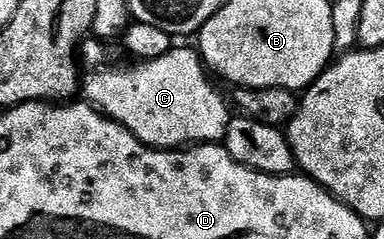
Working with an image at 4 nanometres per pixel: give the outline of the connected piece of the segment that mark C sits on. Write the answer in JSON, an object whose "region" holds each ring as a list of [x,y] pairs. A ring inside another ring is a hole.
{"region":[[[171,47],[160,59],[135,64],[135,69],[110,69],[90,71],[84,77],[85,100],[98,112],[123,125],[137,141],[152,149],[176,149],[187,143],[222,143],[226,140],[226,128],[232,118],[231,106],[222,99],[210,83],[208,70],[199,54],[190,49]]]}

